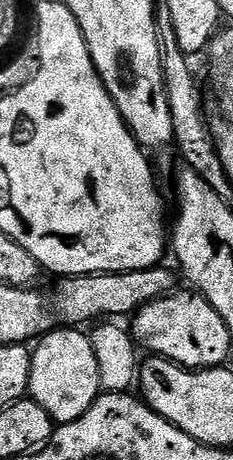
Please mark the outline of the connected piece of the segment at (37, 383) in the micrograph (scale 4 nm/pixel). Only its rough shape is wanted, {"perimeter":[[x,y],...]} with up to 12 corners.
{"perimeter":[[54,328],[31,350],[29,394],[57,424],[103,390],[92,340]]}

